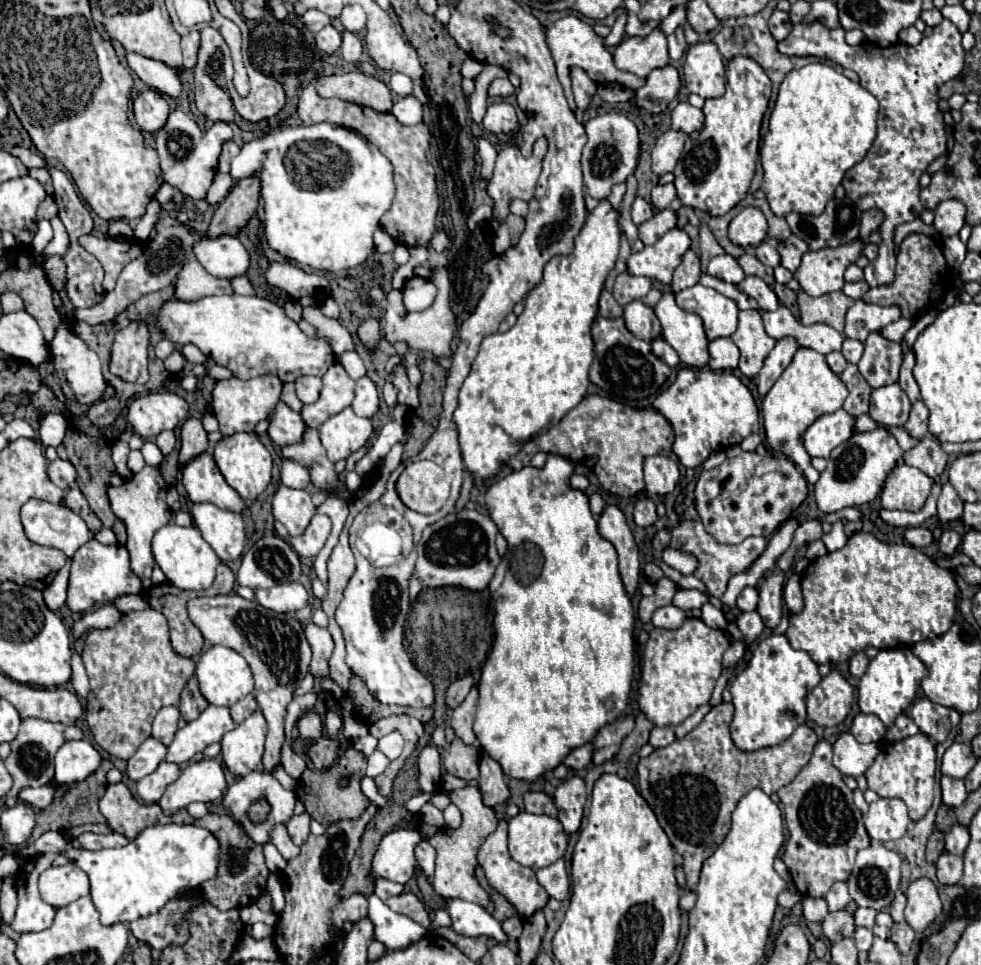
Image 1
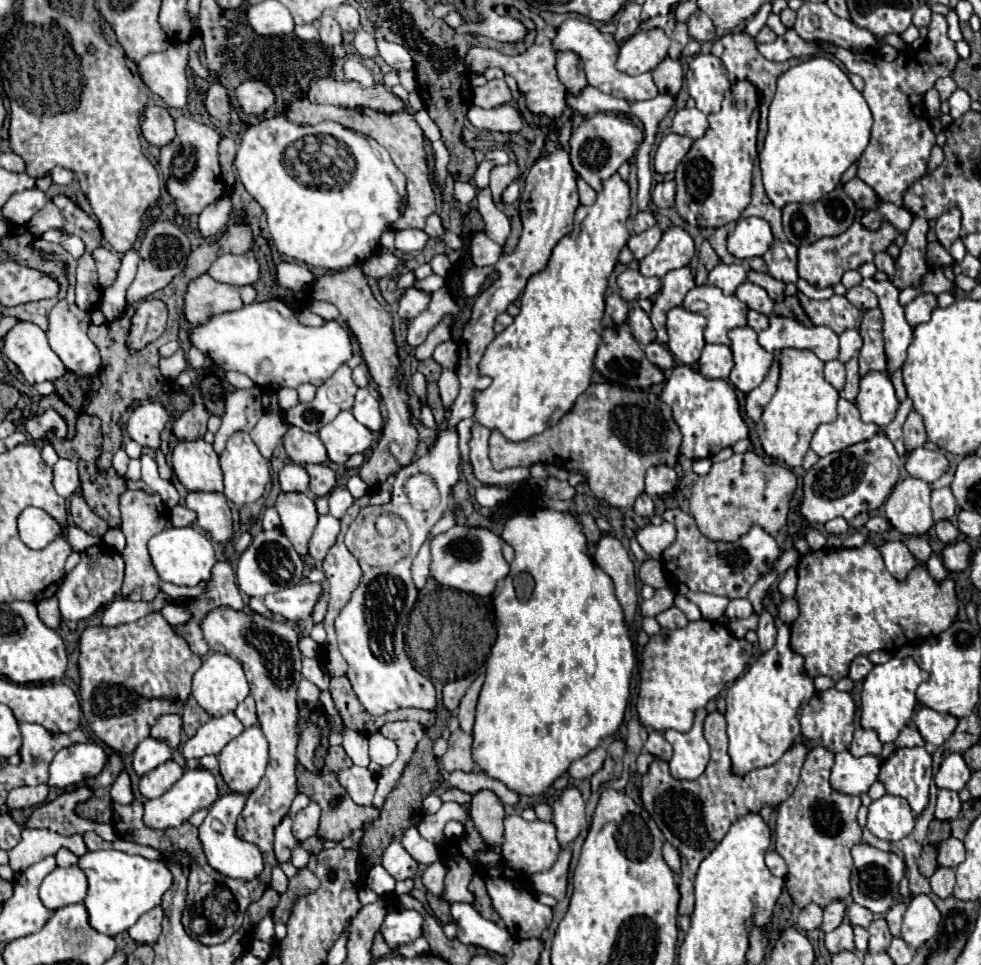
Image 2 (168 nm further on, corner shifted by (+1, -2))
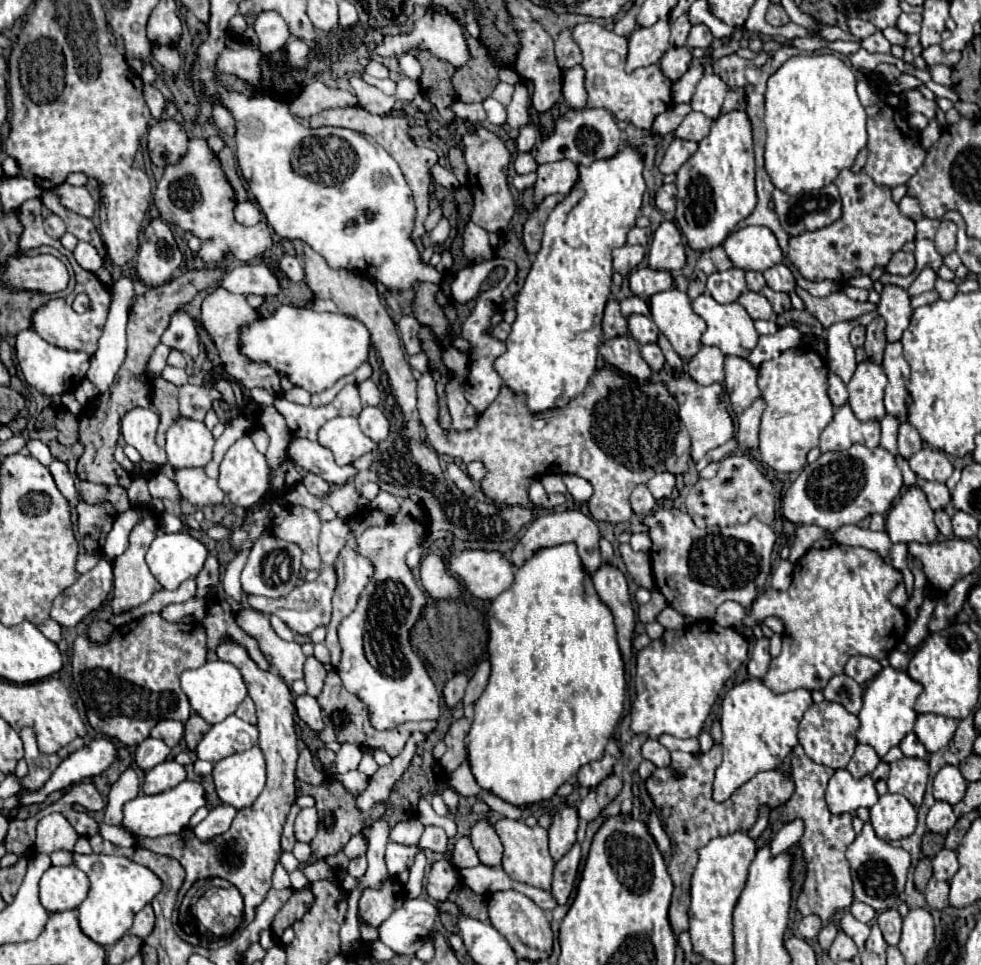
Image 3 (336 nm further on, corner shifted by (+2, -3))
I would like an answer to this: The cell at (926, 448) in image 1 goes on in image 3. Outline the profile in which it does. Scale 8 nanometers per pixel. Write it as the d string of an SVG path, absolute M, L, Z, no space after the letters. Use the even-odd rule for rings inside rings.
M923 447L909 459L911 469L915 471L919 481L939 481L945 483L953 473L953 465L947 455L939 449Z

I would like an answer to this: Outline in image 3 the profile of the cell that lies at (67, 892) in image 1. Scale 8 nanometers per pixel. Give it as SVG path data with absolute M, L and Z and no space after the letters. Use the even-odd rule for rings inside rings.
M75 865L69 867L49 867L39 883L41 905L49 913L77 909L87 897L89 879Z

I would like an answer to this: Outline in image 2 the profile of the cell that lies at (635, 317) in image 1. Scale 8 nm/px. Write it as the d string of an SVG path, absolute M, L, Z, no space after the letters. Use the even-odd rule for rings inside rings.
M632 306L628 312L628 326L632 330L632 336L642 344L650 344L656 340L656 332L652 328L652 322L648 318L648 314L640 308L640 306Z

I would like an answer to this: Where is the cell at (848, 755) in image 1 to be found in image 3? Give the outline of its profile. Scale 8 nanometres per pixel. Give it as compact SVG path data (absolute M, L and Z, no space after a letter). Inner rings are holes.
M837 769L827 785L831 813L855 813L857 807L871 807L879 799L871 775L855 779L847 769Z

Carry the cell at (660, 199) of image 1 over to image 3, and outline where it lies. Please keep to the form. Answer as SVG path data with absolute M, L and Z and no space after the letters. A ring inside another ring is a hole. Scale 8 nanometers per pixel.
M671 183L671 185L661 185L659 191L655 193L655 205L661 209L661 211L675 211L675 195L677 195L677 187Z

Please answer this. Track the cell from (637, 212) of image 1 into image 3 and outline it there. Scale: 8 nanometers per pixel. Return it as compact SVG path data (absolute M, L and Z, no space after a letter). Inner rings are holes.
M633 227L627 235L627 243L629 245L647 245L651 239L651 229L649 227Z

